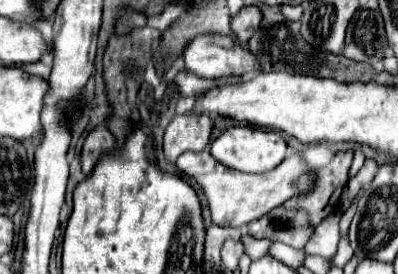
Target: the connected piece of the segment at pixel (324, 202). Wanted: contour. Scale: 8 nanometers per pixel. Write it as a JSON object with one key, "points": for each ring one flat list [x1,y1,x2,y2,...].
{"points":[[351,151,337,153,327,167,315,169,317,171,315,189,307,195,289,199,283,207,285,209,303,209,307,213,309,225,317,227,329,213,335,213,337,201,347,183,347,171,351,167,351,159,353,159]]}

